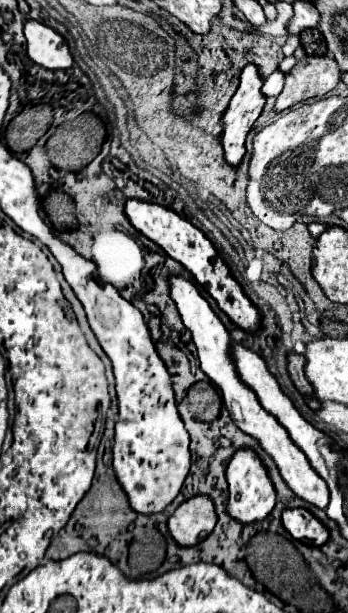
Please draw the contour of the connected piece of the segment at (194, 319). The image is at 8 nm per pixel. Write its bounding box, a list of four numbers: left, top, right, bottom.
[168,274,328,508]

